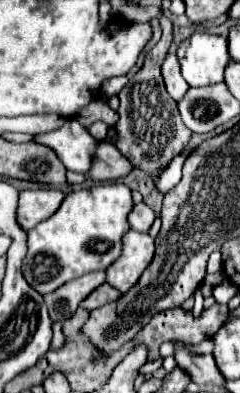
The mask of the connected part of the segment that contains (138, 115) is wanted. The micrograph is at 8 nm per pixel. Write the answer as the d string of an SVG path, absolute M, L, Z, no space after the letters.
M161 16L161 28L163 28L163 38L147 52L145 62L139 68L139 72L119 92L121 104L117 108L119 120L115 124L115 130L119 136L115 146L119 148L119 152L123 156L127 156L127 160L133 164L133 168L139 168L149 174L165 168L177 154L181 154L193 134L191 130L187 130L183 126L179 110L175 108L177 102L171 100L171 96L167 94L161 72L159 72L163 56L167 54L167 46L171 44L171 30L167 26L167 18L163 18L163 16Z

